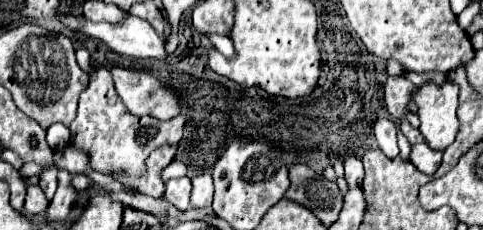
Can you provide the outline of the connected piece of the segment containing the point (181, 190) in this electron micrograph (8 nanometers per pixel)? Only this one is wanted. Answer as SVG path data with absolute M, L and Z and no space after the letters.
M177 178L167 182L167 190L165 190L165 200L169 204L173 204L177 210L187 210L189 208L189 194L191 194L191 180L185 178Z

